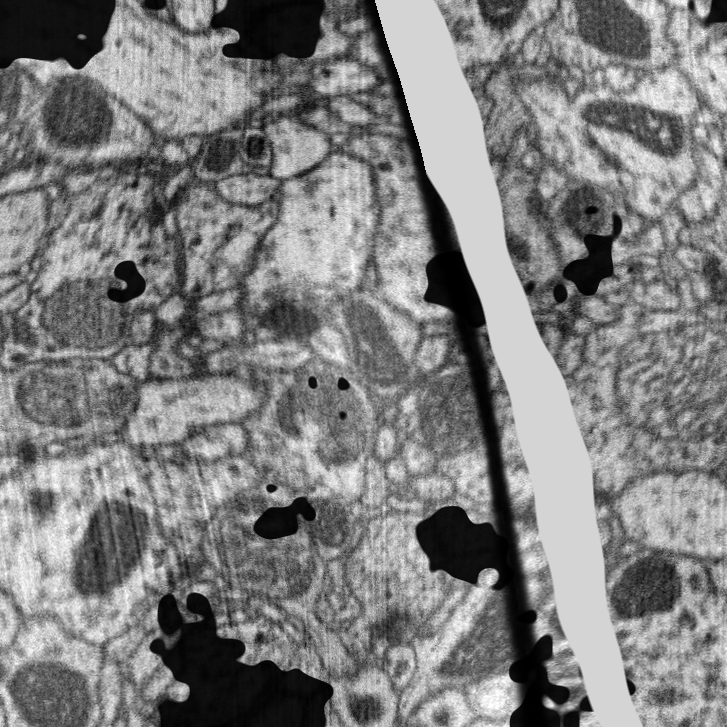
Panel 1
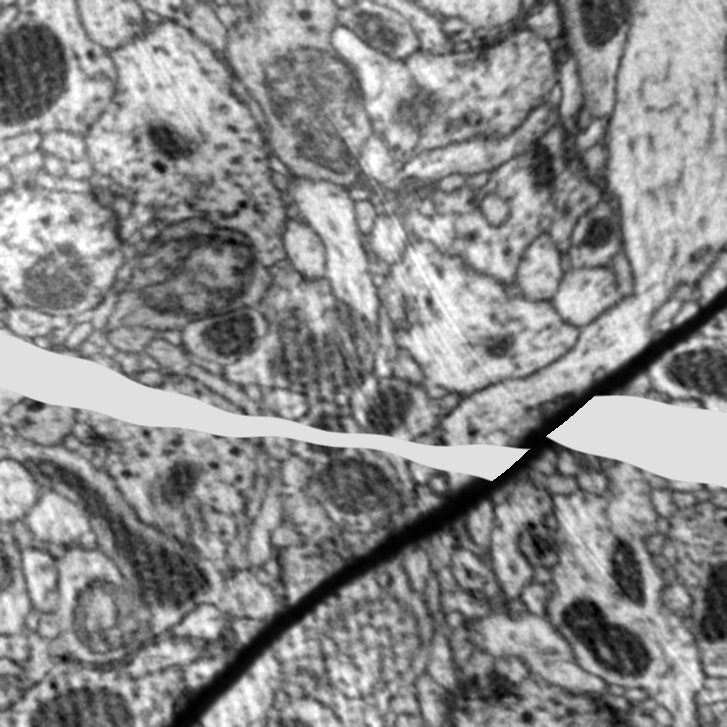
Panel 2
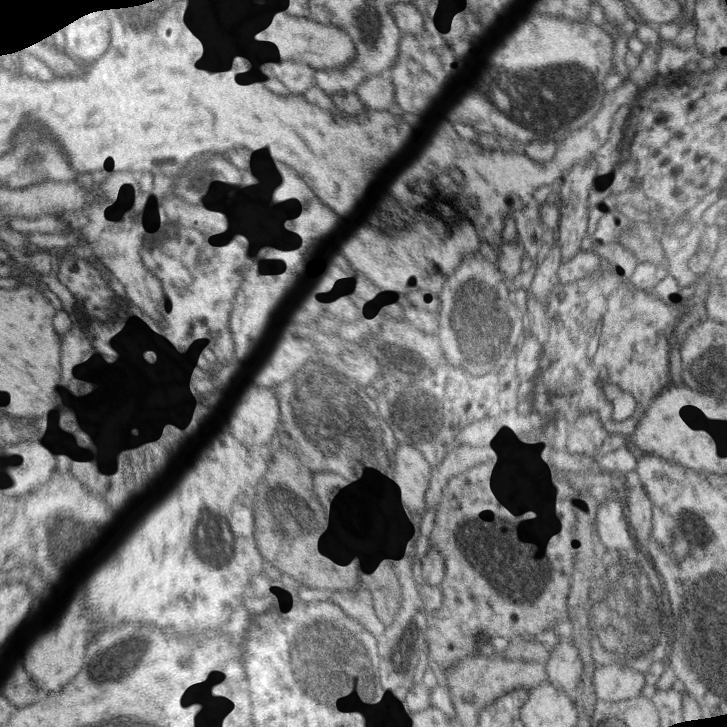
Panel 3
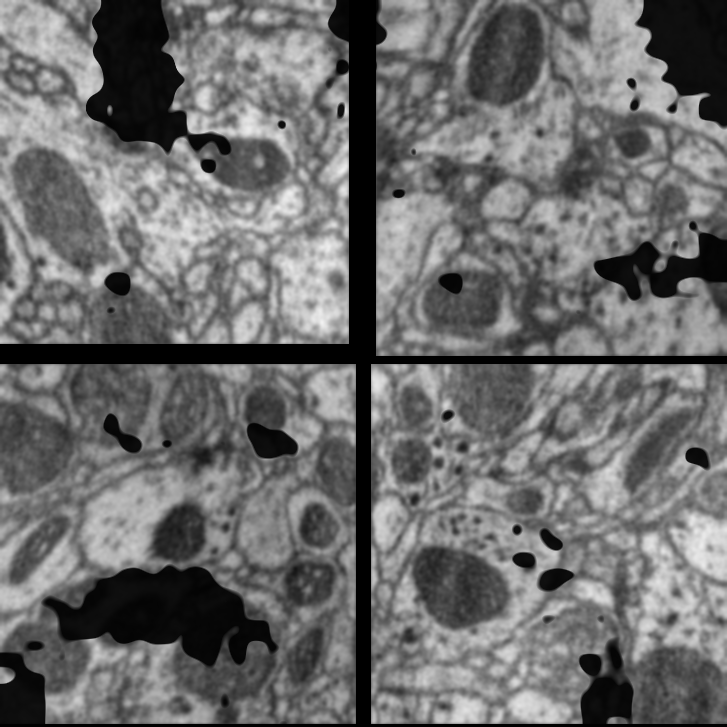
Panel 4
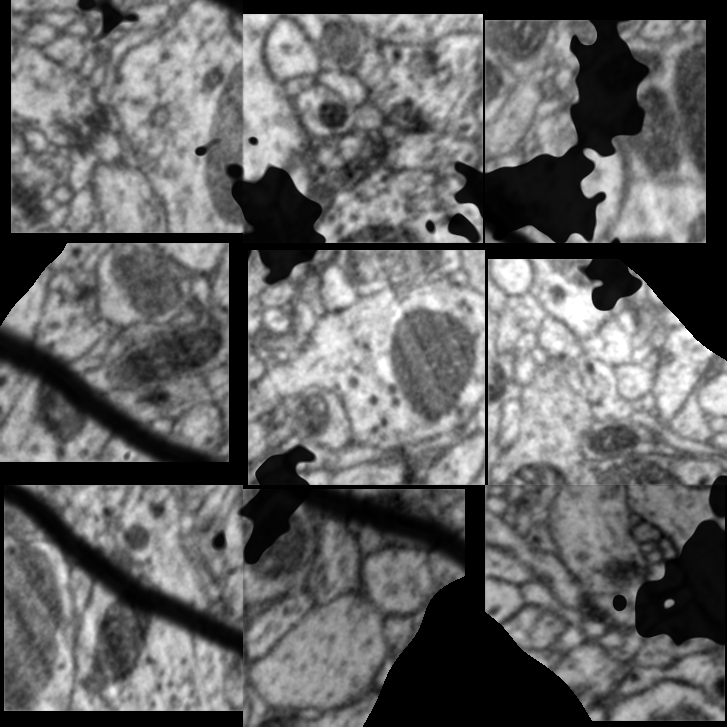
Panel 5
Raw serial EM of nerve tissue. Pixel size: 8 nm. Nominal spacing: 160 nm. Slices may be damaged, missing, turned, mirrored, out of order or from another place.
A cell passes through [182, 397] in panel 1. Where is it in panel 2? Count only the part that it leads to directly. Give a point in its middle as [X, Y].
[330, 211]

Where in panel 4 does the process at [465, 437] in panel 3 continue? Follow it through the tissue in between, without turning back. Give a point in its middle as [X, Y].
[527, 502]

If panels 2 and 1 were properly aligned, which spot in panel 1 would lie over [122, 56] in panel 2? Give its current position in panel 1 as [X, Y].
[37, 586]

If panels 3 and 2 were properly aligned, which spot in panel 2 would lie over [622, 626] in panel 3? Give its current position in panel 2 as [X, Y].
[98, 614]

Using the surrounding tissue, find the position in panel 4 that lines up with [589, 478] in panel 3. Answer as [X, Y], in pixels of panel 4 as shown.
[574, 547]

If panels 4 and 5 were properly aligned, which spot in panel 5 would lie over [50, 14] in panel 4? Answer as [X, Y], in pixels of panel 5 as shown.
[591, 570]

